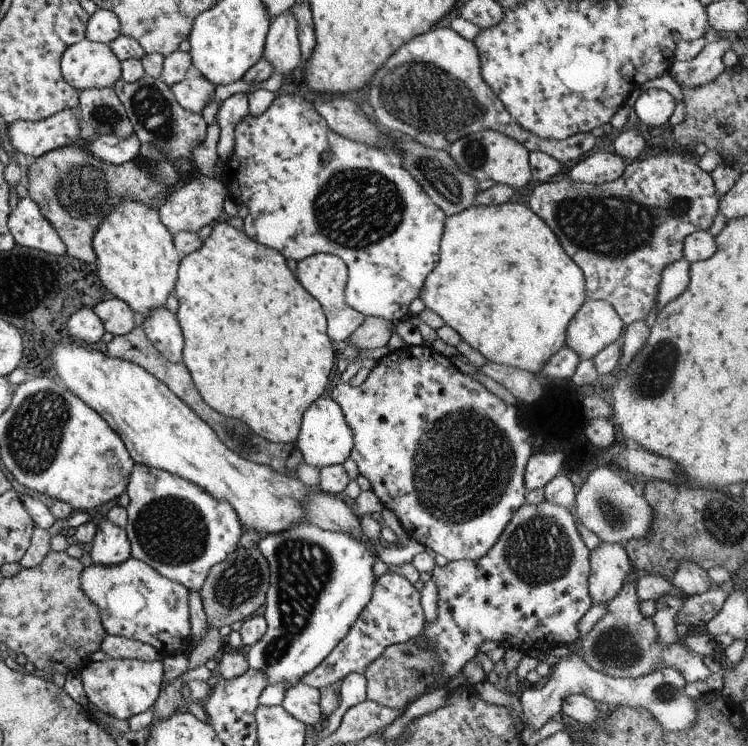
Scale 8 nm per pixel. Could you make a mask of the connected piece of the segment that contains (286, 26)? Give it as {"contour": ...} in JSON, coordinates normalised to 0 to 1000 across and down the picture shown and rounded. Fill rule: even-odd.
{"contour":[[[385,13],[362,24],[354,48],[350,76],[365,97],[378,102],[401,88],[398,40],[394,23]]]}

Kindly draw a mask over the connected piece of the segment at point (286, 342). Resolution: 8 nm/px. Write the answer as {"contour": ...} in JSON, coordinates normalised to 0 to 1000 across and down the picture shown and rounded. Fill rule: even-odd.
{"contour":[[[293,296],[283,304],[279,316],[273,320],[263,335],[241,347],[237,361],[237,378],[231,383],[231,394],[234,394],[237,402],[234,424],[237,424],[235,428],[245,453],[243,487],[250,493],[266,531],[287,552],[303,558],[303,560],[322,563],[325,568],[330,568],[336,580],[368,595],[392,594],[397,587],[402,559],[408,550],[413,547],[413,543],[418,542],[432,525],[448,477],[440,452],[436,448],[436,426],[429,409],[400,381],[397,373],[384,359],[381,349],[380,343],[376,343],[370,335],[353,331],[350,327],[330,319],[324,308],[314,307],[303,296]]]}

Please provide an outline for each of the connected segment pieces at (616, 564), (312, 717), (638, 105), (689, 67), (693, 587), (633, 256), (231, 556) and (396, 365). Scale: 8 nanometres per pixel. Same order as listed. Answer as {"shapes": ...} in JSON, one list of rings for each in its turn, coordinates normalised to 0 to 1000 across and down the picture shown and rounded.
{"shapes":[[[[803,728],[787,740],[785,794],[790,810],[811,810],[826,796],[837,771],[845,764],[832,729]]],[[[400,916],[388,920],[376,930],[374,945],[386,960],[412,973],[422,977],[432,971],[432,960],[426,952],[426,926],[421,921]]],[[[866,119],[857,122],[845,145],[861,168],[884,169],[894,161],[894,155],[900,151],[902,134],[889,121]]],[[[964,47],[959,56],[943,56],[939,67],[921,82],[901,82],[893,99],[908,118],[934,118],[953,110],[971,91],[964,75],[976,62],[979,48]]],[[[910,751],[894,779],[896,783],[908,788],[920,800],[921,798],[937,796],[948,791],[948,786],[951,786],[948,777],[945,767],[932,759],[929,753],[921,753],[921,751],[913,753]]],[[[902,204],[844,216],[820,244],[793,248],[763,244],[755,236],[739,244],[725,244],[714,248],[702,271],[745,316],[755,340],[777,361],[783,399],[813,405],[836,438],[844,432],[862,432],[877,405],[885,362],[912,346],[913,323],[920,314],[945,310],[960,277],[949,232],[940,231],[924,212]]],[[[317,729],[314,737],[301,745],[301,751],[279,761],[265,791],[275,827],[274,842],[291,845],[295,839],[306,839],[317,831],[325,832],[341,823],[341,818],[354,807],[358,786],[360,761],[352,743],[341,732],[328,733]]],[[[571,461],[541,462],[533,469],[520,471],[515,477],[503,483],[501,491],[480,517],[471,519],[465,513],[456,512],[445,520],[441,534],[456,547],[459,560],[469,576],[472,590],[465,614],[475,619],[479,635],[493,646],[495,658],[511,678],[528,689],[547,723],[576,735],[582,743],[590,743],[599,752],[632,753],[646,748],[662,729],[678,700],[683,697],[686,685],[702,673],[701,664],[705,658],[701,655],[699,631],[707,611],[715,603],[707,598],[707,579],[691,563],[689,544],[671,538],[627,503],[616,500],[600,480],[579,471]]]]}

